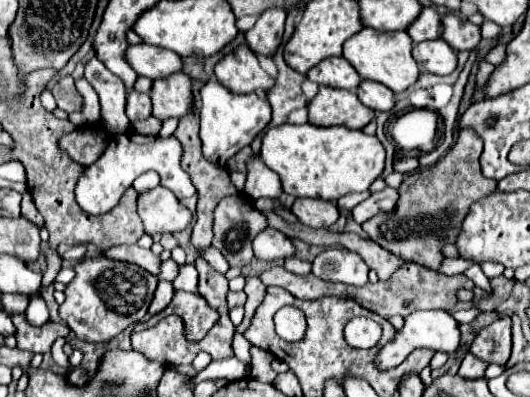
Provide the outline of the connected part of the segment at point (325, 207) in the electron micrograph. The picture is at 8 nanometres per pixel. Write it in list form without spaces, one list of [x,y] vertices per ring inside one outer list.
[[[295,199],[291,213],[299,219],[299,223],[311,229],[331,227],[339,219],[337,205],[325,199]]]

